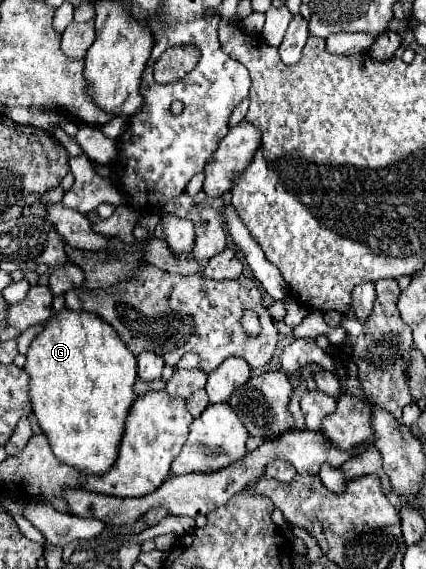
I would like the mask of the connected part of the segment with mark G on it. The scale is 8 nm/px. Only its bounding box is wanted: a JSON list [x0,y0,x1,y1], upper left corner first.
[25,309,137,475]

